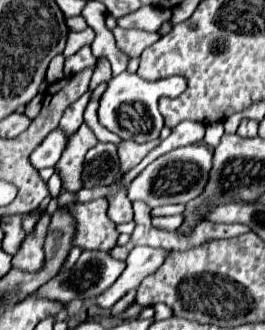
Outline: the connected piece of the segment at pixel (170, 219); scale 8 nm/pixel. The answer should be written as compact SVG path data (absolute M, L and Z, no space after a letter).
M167 216L167 218L153 218L153 226L155 228L163 228L163 230L175 230L179 228L183 222L181 216Z

